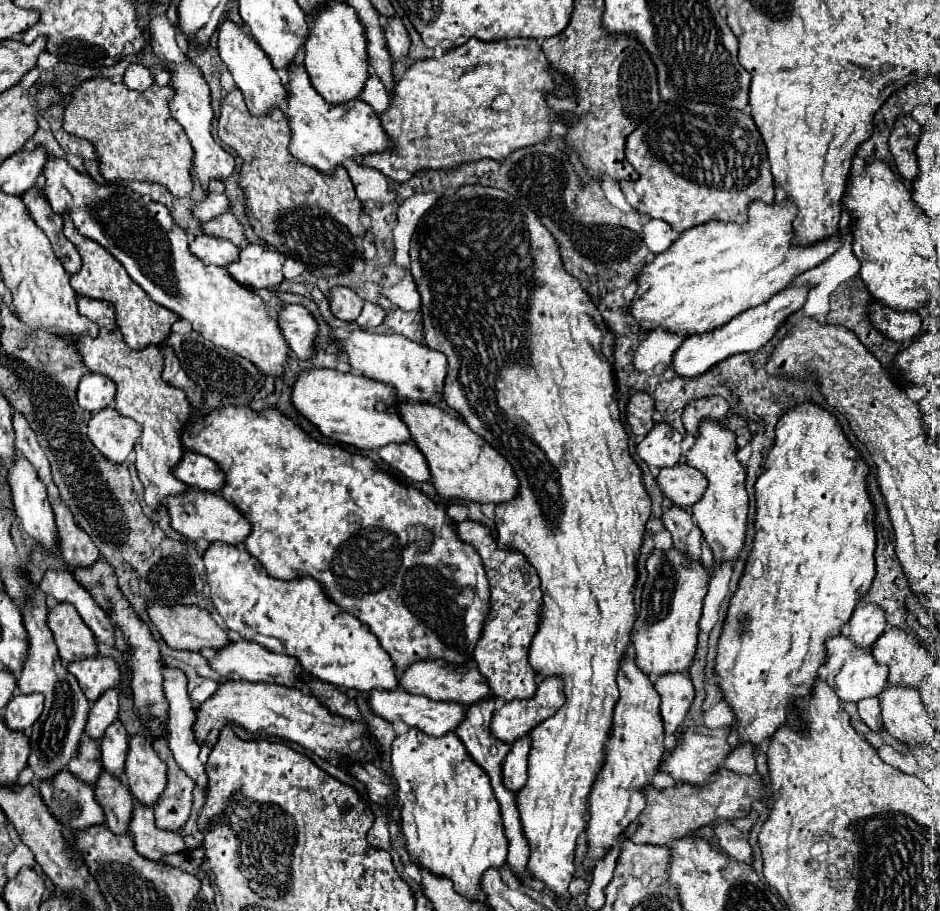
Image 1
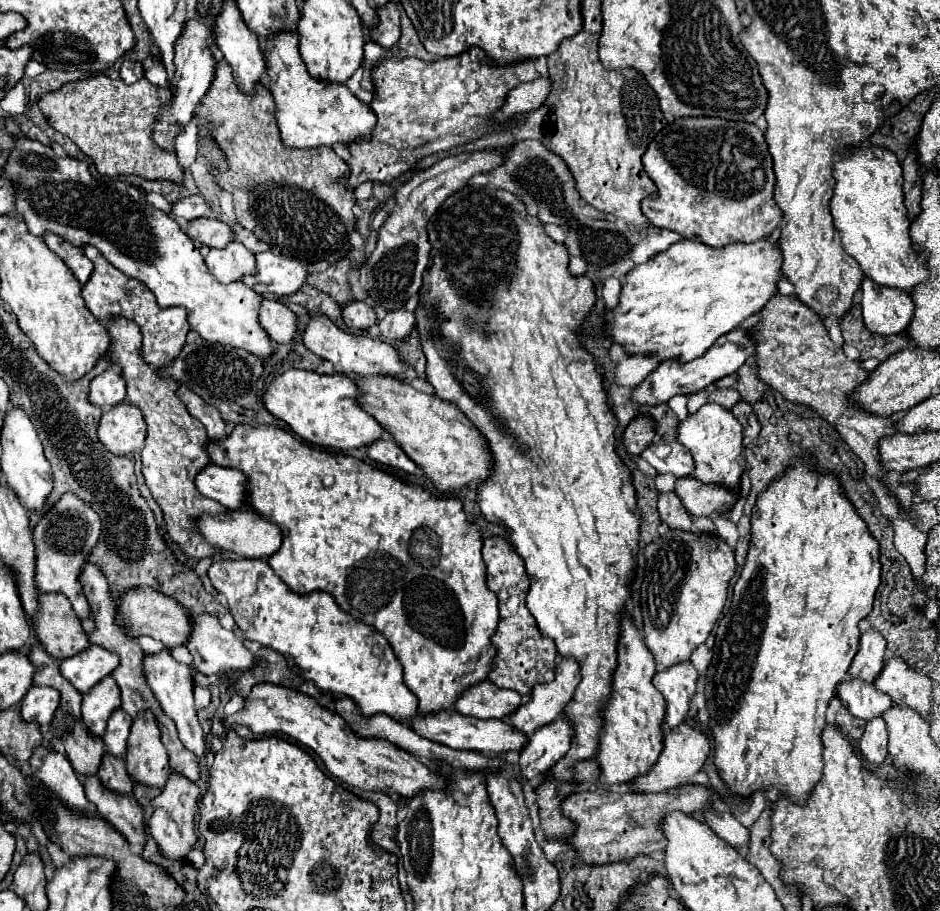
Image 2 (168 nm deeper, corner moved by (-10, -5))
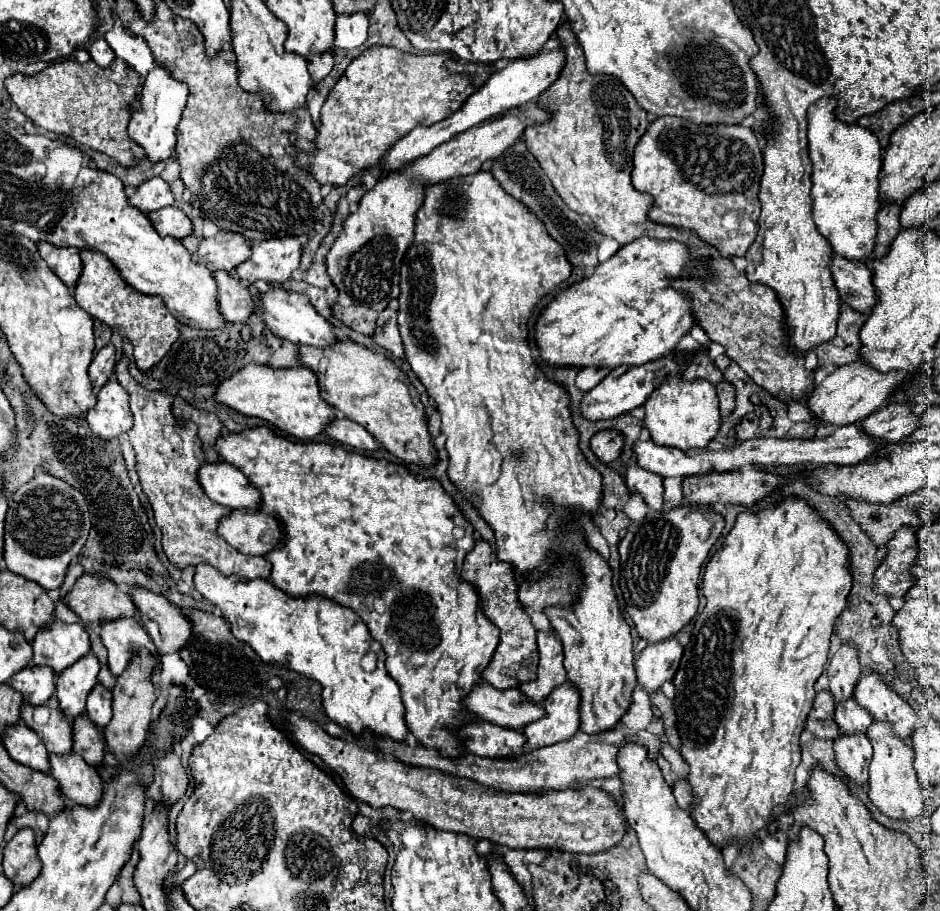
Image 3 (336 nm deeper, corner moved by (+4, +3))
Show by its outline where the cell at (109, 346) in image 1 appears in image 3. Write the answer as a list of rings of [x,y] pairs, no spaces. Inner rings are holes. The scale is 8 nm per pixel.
[[[126,356],[116,362],[114,372],[116,372],[116,380],[120,382],[120,386],[130,394],[130,408],[134,412],[134,426],[128,432],[128,440],[136,452],[136,472],[138,472],[142,490],[152,504],[156,524],[160,526],[160,532],[162,532],[162,548],[164,548],[168,560],[178,568],[196,566],[200,562],[206,562],[206,564],[214,564],[226,576],[238,574],[240,578],[266,578],[268,580],[270,564],[264,560],[264,556],[240,554],[240,552],[236,552],[236,548],[232,548],[228,542],[224,542],[216,534],[220,518],[228,516],[230,510],[220,506],[220,504],[214,504],[198,484],[196,472],[204,464],[204,452],[202,452],[200,438],[196,434],[196,424],[190,424],[190,422],[180,424],[180,420],[172,414],[174,396],[170,392],[166,392],[166,390],[152,392],[152,390],[144,388],[140,382],[136,382],[128,372],[128,358]]]

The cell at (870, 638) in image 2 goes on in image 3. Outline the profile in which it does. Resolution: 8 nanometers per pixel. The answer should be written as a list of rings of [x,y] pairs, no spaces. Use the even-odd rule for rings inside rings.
[[[842,644],[838,652],[828,660],[826,674],[830,680],[830,690],[834,700],[846,700],[852,696],[854,686],[862,674],[862,666],[858,660],[858,650],[854,644]]]

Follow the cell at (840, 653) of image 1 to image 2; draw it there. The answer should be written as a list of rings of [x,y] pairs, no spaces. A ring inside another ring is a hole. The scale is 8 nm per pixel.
[[[848,678],[842,682],[836,690],[840,702],[856,716],[862,720],[872,720],[882,716],[890,706],[892,700],[890,696],[878,692],[874,684],[866,684],[862,680],[852,680]]]

